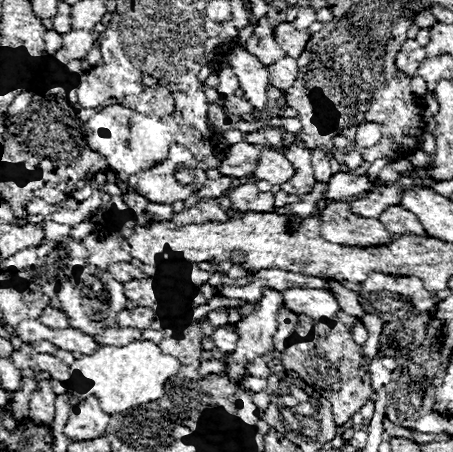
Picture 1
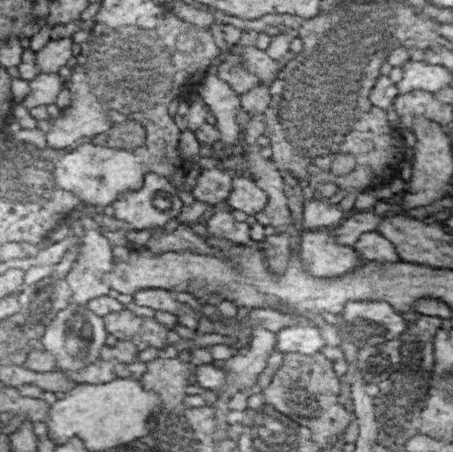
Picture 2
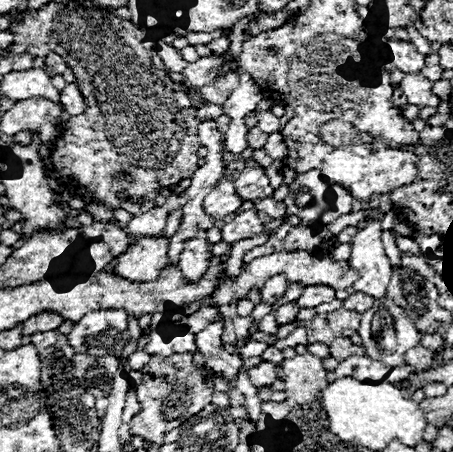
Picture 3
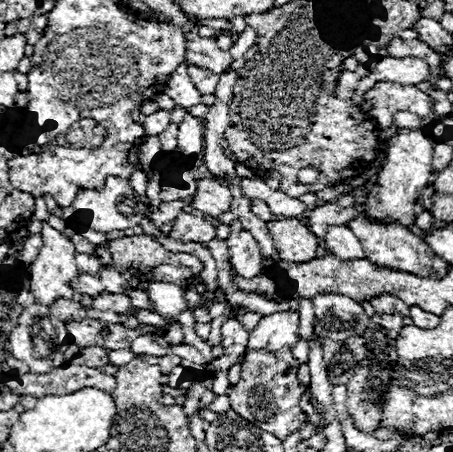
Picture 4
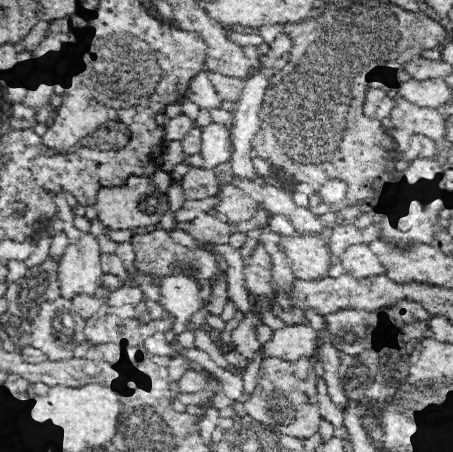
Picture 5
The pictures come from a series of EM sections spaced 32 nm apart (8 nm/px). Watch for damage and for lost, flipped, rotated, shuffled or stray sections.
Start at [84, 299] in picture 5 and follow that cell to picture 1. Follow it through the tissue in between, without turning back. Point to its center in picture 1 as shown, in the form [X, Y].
[123, 272]

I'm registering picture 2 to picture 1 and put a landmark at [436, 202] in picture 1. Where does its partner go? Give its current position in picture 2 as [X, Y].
[410, 227]

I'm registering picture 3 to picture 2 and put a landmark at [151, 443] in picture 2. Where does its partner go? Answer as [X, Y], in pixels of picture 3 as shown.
[322, 439]

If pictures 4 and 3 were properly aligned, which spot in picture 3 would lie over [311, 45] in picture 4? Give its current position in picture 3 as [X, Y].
[99, 56]

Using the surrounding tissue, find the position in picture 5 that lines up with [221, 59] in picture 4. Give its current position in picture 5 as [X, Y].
[248, 67]

